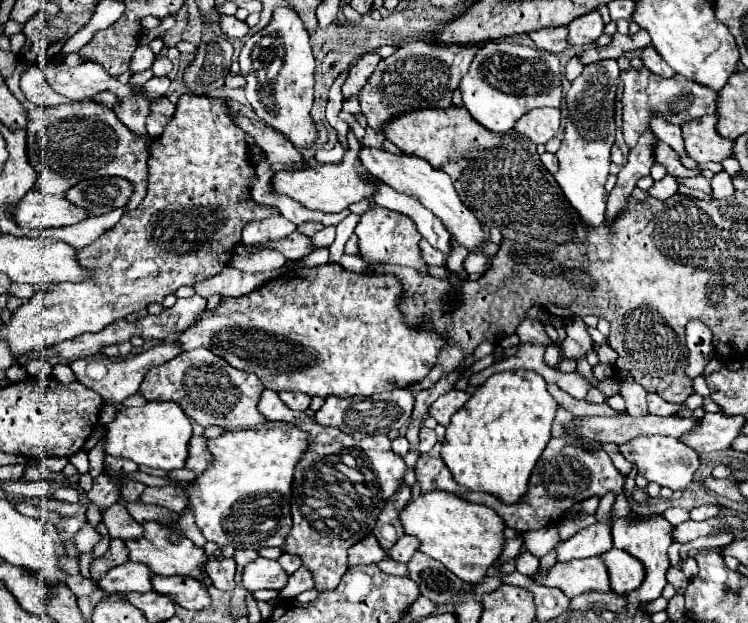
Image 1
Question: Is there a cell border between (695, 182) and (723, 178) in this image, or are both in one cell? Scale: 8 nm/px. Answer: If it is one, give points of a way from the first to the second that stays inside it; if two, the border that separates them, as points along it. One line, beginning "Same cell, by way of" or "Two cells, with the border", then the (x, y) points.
Two cells, with the border (711, 181), (713, 196), (715, 197), (715, 200)

